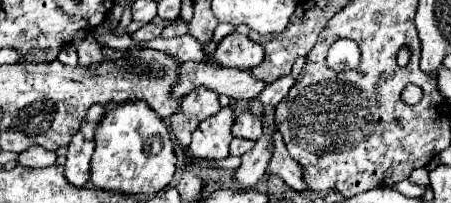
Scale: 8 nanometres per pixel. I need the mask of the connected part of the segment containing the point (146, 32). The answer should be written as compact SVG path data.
M147 23L147 25L143 25L139 31L133 33L133 39L135 39L135 41L151 41L151 39L157 39L163 29L165 29L165 25Z

